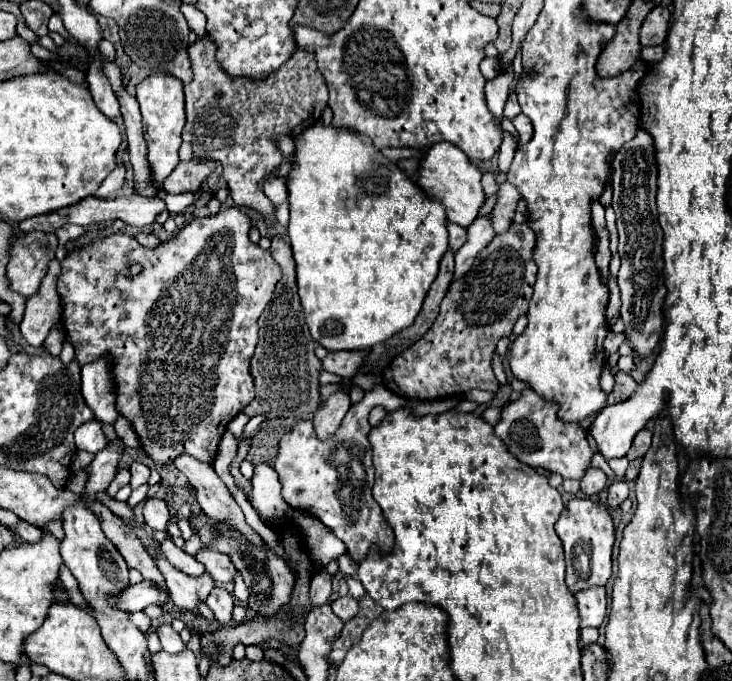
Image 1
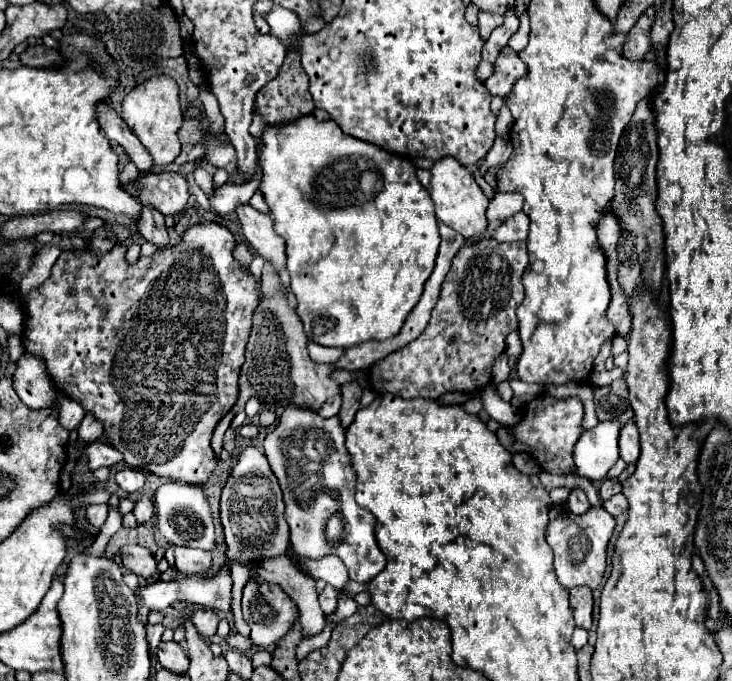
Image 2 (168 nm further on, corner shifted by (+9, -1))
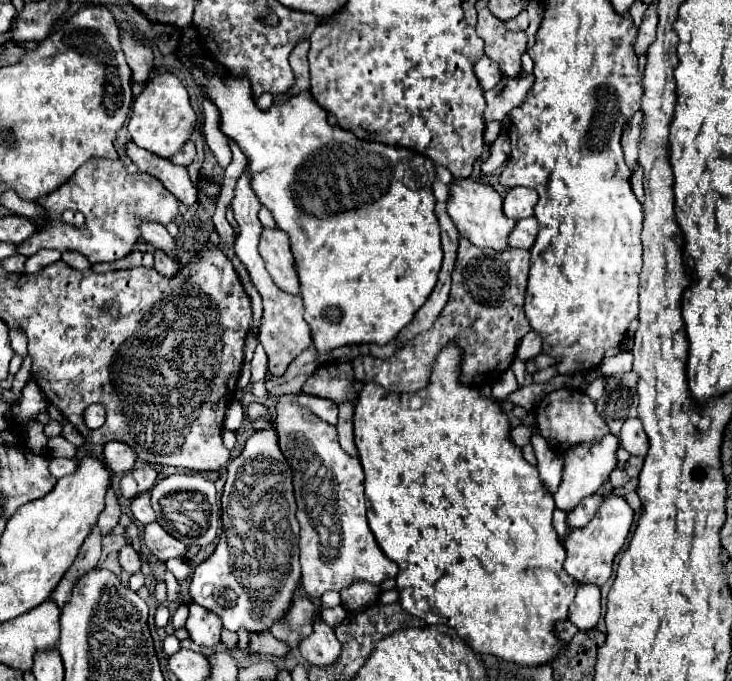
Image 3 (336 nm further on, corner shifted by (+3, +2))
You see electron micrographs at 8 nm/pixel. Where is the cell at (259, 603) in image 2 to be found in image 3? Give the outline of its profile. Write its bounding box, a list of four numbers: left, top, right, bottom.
[269,595,317,647]

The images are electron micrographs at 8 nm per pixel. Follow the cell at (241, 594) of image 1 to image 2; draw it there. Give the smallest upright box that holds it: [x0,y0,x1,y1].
[155,482,215,550]

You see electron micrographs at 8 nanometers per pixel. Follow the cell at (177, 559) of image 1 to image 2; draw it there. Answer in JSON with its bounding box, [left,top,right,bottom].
[121,544,161,578]

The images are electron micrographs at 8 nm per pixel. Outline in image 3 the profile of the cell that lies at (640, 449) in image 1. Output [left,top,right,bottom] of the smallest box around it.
[619,419,649,457]

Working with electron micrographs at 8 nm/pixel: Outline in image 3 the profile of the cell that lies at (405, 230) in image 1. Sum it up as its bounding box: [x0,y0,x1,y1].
[177,27,441,363]

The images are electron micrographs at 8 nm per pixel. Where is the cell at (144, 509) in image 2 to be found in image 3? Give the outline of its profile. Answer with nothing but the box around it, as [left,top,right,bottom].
[131,493,155,525]

